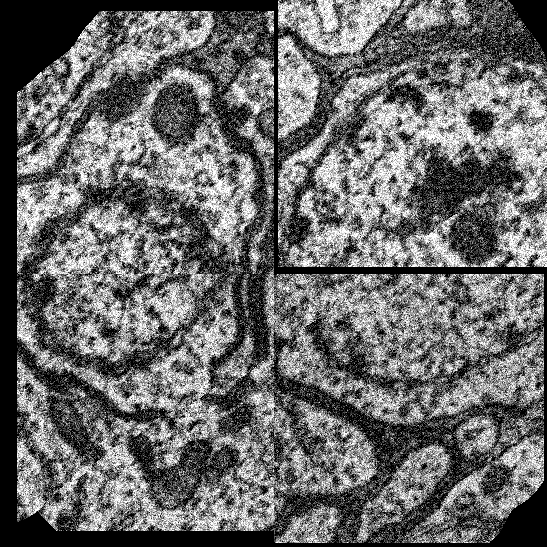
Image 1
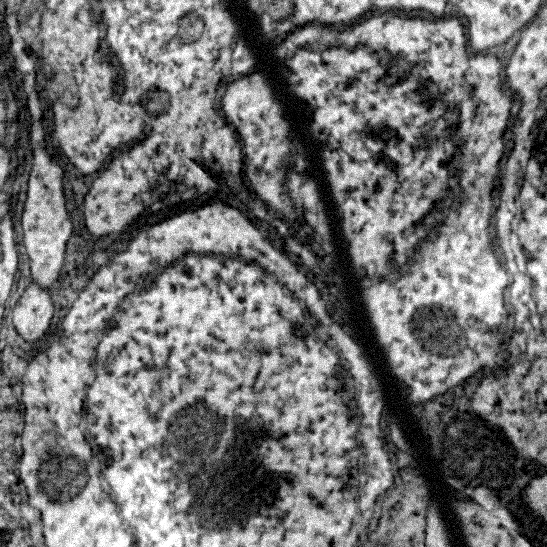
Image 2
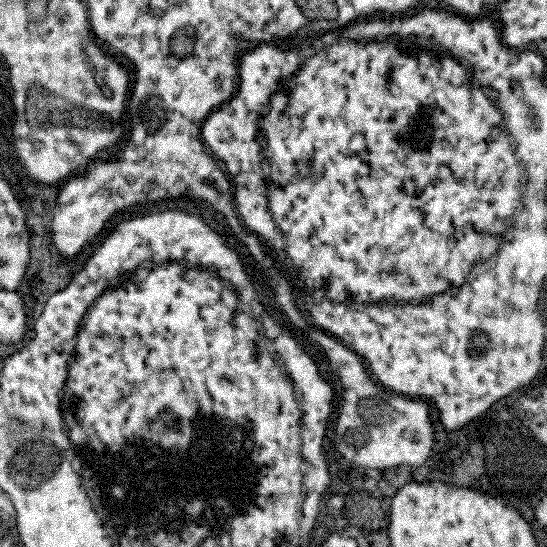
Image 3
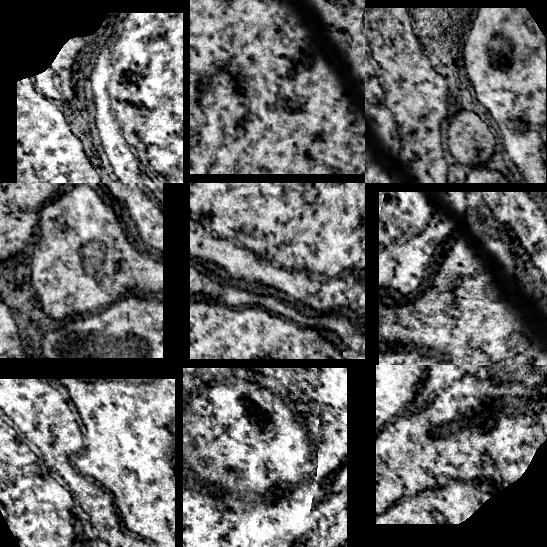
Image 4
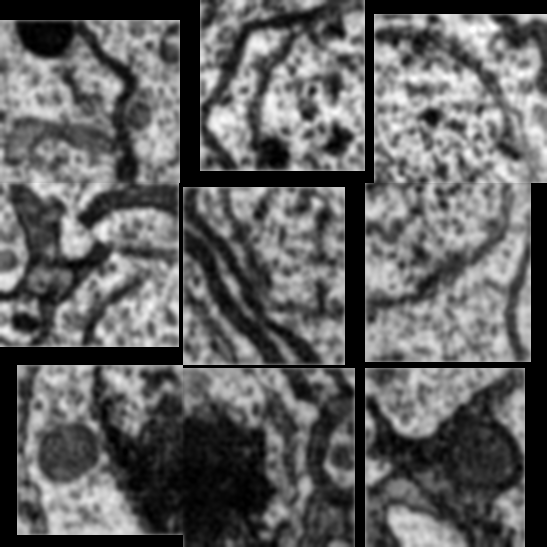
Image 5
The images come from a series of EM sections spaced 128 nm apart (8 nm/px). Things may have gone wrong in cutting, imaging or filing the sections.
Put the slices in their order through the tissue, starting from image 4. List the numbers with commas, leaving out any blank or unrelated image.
4, 1, 2, 3, 5

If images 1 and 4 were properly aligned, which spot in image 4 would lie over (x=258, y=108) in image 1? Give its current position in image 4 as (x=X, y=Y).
(x=75, y=257)

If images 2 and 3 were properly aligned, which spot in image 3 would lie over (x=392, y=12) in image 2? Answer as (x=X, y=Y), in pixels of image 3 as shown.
(x=430, y=17)

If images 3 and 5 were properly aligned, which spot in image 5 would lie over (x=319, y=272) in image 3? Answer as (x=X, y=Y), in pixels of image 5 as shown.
(x=286, y=267)

